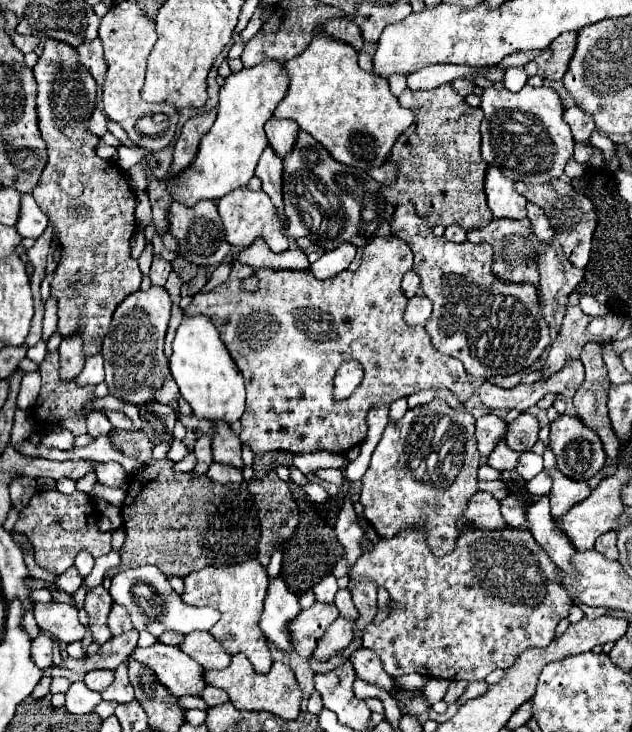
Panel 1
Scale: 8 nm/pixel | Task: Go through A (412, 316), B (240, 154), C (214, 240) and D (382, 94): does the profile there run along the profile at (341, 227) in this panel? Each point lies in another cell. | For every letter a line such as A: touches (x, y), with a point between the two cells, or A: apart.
A: apart
B: apart
C: apart
D: touches (330, 152)

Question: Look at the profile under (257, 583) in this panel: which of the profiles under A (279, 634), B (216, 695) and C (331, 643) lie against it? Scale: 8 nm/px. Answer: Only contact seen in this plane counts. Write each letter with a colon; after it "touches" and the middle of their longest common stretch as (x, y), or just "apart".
A: touches (262, 613)
B: apart
C: apart

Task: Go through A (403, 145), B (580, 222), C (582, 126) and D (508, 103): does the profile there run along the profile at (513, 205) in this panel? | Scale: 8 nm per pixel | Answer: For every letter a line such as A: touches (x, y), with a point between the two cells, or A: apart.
A: touches (485, 194)
B: touches (519, 192)
C: apart
D: touches (501, 172)

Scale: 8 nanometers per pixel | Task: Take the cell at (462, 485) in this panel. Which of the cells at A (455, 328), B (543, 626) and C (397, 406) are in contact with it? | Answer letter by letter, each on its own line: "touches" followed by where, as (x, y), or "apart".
A: apart
B: touches (427, 538)
C: touches (401, 416)

